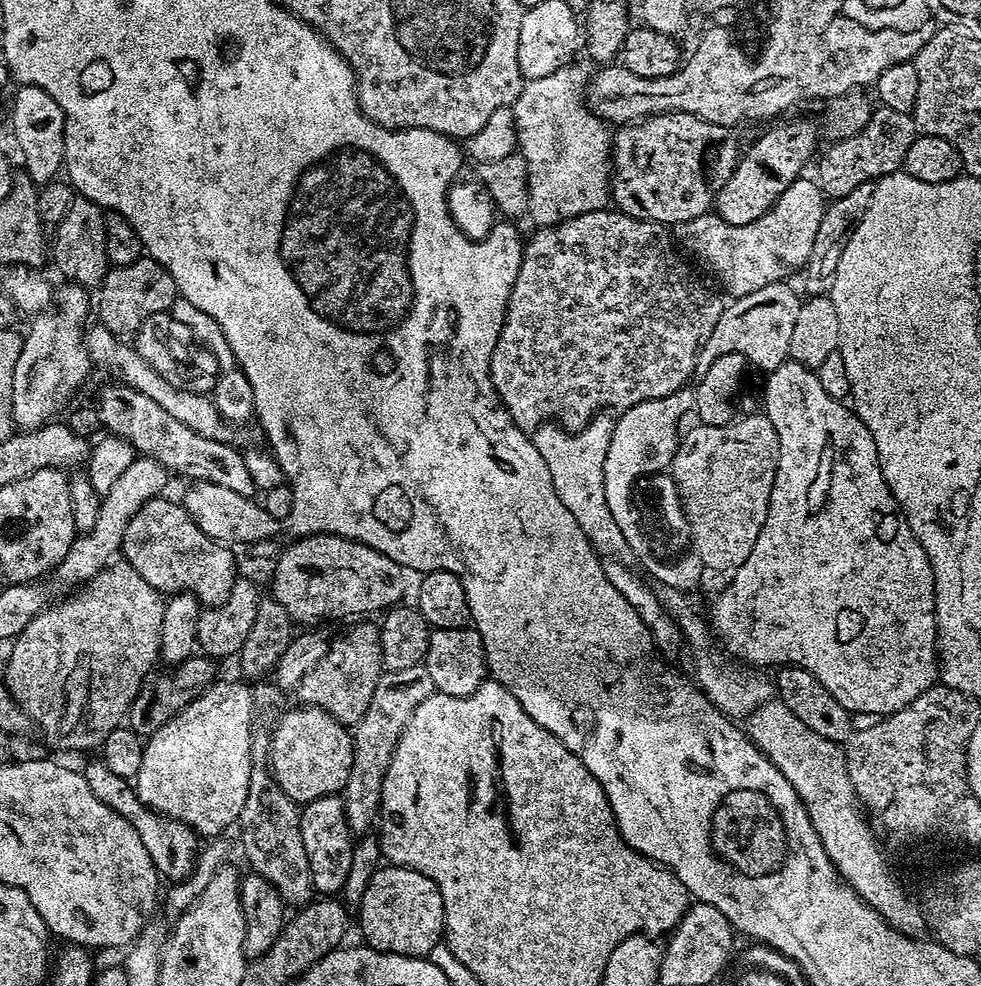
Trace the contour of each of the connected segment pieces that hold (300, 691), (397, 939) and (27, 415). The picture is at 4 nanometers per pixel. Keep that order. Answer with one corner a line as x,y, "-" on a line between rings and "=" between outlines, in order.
364,622
353,623
356,625
345,636
340,636
337,640
331,641
326,658
322,658
322,662
318,662
318,666
314,666
314,670
310,670
310,674
303,676
299,686
294,690
295,695
300,695
299,703
301,705
320,708
326,714
334,717
339,724
345,726
356,725
362,718
362,714
366,714
366,706
370,706
374,686
378,686
378,678
386,671
382,662
382,638
379,627
375,623
360,623
=
395,866
377,868
374,878
370,878
370,882
366,886
366,894
362,894
358,911
360,911
360,932
364,935
363,943
379,952
387,952
390,956
428,958
431,957
434,946
438,946
443,941
442,894
433,880
409,868
=
71,282
61,285
54,292
55,310
37,315
33,319
36,321
33,322
32,329
23,333
18,362
14,366
12,422
17,429
25,432
55,421
59,417
56,415
69,407
68,399
79,390
88,371
93,371
94,368
88,356
86,323
84,324
84,319
88,316
89,289

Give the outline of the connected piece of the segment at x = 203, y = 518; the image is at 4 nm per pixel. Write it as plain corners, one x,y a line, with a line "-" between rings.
197,480
188,486
188,490
182,496
183,504
192,504
187,508
194,522
204,534
226,546
248,543
255,546
260,541
275,539
283,531
283,521
280,521
253,497
247,497
229,490
226,486
218,486
214,483

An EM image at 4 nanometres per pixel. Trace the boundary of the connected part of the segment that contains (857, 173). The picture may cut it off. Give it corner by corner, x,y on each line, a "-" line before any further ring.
880,106
872,113
872,117
856,134
845,140
829,143
824,153
819,153
815,161
814,179
820,185
821,192
829,201
842,198
842,194
850,194
854,186
862,186
881,180
891,172
903,169
906,150
917,138
916,124
911,115
898,110

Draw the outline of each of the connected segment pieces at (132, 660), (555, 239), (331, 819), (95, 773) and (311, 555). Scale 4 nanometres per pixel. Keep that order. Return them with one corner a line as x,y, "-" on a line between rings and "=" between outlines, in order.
109,563
65,604
45,607
10,644
12,653
8,656
6,673
10,694
34,728
44,735
45,742
60,752
99,749
106,734
121,727
128,707
149,679
151,668
158,664
165,597
156,592
134,566
116,563
=
619,210
608,211
584,212
581,216
563,220
561,224
537,227
536,233
529,240
527,237
523,241
524,253
518,266
518,278
514,278
508,309
504,315
504,325
498,334
494,354
490,358
490,378
494,382
494,390
500,395
500,400
506,406
510,418
519,428
535,430
541,424
555,422
565,432
579,432
587,426
593,416
605,410
619,414
642,402
650,402
681,391
687,385
684,383
690,378
693,379
700,347
708,341
708,335
712,333
718,318
725,310
725,301
720,301
692,273
691,266
683,260
685,257
678,251
665,225
656,224
653,220
639,220
=
339,795
323,796
303,805
300,811
300,824
306,857
310,862
310,878
315,891
320,894
336,894
343,889
346,874
350,874
350,858
354,834
348,829
346,810
=
93,758
88,765
83,765
82,771
90,790
94,790
94,798
98,798
98,802
106,802
110,810
122,814
122,818
126,818
126,822
134,826
138,838
142,838
142,846
146,846
146,854
150,854
161,877
168,882
186,879
195,868
198,853
196,831
174,818
161,816
159,812
147,808
138,798
135,787
129,781
118,778
118,774
111,772
110,766
106,766
104,760
=
302,536
291,543
274,560
274,597
297,625
316,626
319,620
340,620
343,616
360,618
363,612
380,614
403,601
405,569
386,554
341,536

